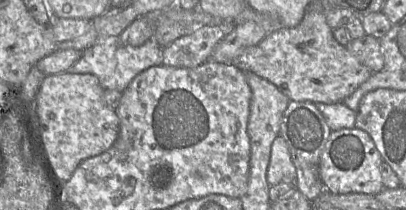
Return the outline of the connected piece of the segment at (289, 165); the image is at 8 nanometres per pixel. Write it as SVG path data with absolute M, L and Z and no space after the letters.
M277 136L271 146L267 181L270 186L279 183L295 183L296 169L292 162L287 143Z

